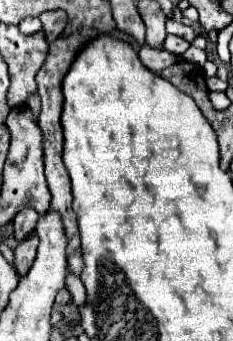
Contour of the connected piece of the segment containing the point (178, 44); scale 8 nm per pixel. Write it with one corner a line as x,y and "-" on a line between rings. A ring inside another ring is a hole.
167,36
165,38
165,50
173,52
173,54
183,54
191,44
179,36

